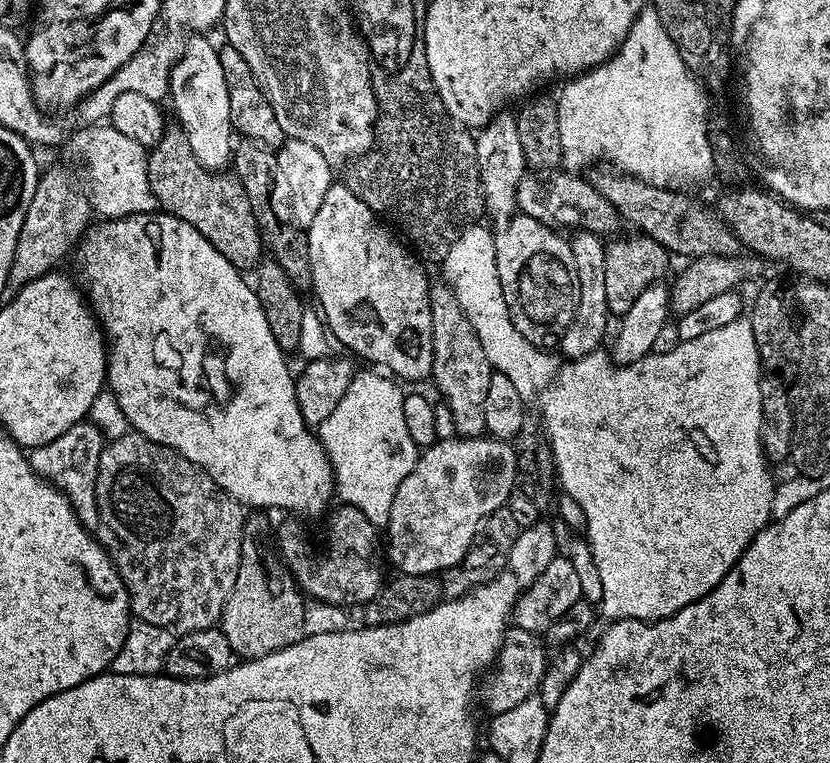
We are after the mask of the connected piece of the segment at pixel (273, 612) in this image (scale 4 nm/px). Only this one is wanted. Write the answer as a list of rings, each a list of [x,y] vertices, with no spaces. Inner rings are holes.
[[[252,514],[244,522],[244,541],[238,566],[238,578],[234,578],[234,590],[226,598],[218,627],[226,634],[233,657],[240,660],[257,660],[274,650],[282,650],[305,636],[304,610],[306,597],[288,570],[287,564],[275,551],[259,544],[264,520],[260,514]]]

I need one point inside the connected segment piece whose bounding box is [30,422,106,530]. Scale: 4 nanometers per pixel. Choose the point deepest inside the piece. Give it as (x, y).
(70, 462)

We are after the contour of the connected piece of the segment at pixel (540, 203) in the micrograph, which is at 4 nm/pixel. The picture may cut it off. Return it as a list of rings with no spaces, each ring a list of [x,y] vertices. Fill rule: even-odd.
[[[556,170],[549,175],[552,177],[545,184],[536,188],[536,180],[531,175],[525,174],[516,188],[516,206],[523,215],[542,222],[547,228],[572,228],[571,230],[581,232],[593,232],[601,238],[611,237],[621,231],[622,219],[619,213],[595,189],[588,178],[568,170]]]

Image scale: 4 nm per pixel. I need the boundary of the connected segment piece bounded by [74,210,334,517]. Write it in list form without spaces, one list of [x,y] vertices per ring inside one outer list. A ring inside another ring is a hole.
[[[157,210],[123,216],[117,220],[104,218],[96,223],[80,237],[74,252],[76,268],[80,271],[78,284],[86,293],[86,299],[95,312],[100,327],[104,329],[108,345],[106,384],[118,398],[118,406],[122,406],[122,414],[126,414],[131,431],[141,432],[146,438],[180,452],[182,458],[194,462],[194,466],[201,468],[222,491],[230,494],[245,509],[281,508],[284,512],[297,512],[300,516],[318,515],[317,517],[327,513],[334,500],[332,463],[328,461],[326,450],[320,444],[319,435],[308,427],[302,418],[302,410],[298,410],[293,369],[288,369],[288,364],[284,361],[286,352],[274,340],[256,297],[255,287],[251,283],[243,284],[245,273],[236,269],[197,228],[190,226],[190,222],[172,216],[169,212]]]

